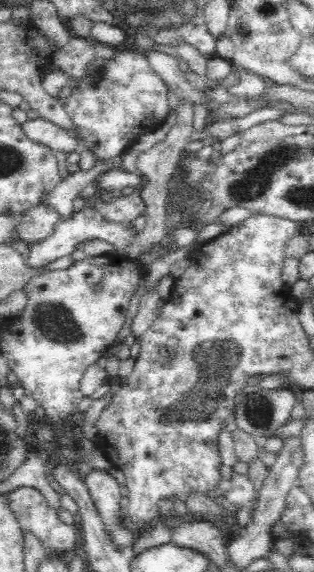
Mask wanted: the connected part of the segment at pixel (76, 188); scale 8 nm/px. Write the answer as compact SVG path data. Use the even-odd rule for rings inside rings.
M119 154L103 161L97 160L91 169L78 170L65 176L43 200L51 204L63 217L69 217L73 213L73 201L79 197L84 187L113 169L123 169L123 155Z

